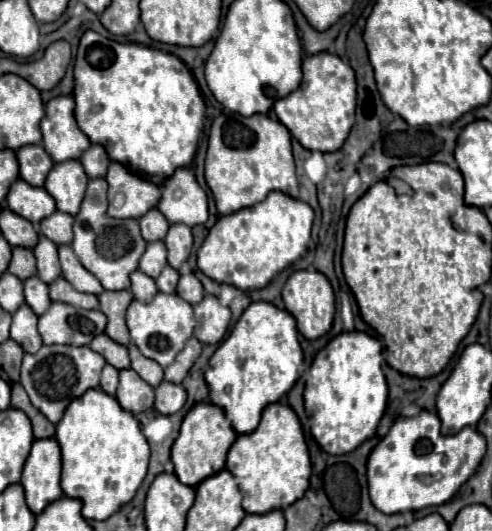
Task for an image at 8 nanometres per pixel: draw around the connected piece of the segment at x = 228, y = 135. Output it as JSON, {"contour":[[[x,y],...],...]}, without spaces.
{"contour":[[[221,113],[209,133],[205,159],[205,179],[213,193],[219,215],[231,215],[239,209],[263,201],[271,191],[281,191],[293,199],[299,197],[299,181],[291,155],[291,133],[279,121],[267,115],[243,117]]]}

